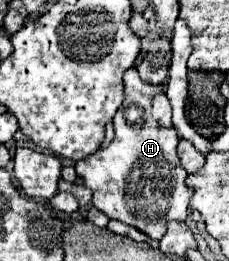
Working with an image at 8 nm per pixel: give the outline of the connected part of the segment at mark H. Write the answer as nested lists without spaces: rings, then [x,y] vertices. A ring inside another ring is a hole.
[[[136,67],[126,71],[124,85],[126,99],[114,115],[116,135],[112,143],[78,161],[74,167],[78,177],[84,179],[84,185],[94,191],[92,205],[96,209],[104,211],[110,219],[118,219],[140,229],[150,241],[160,241],[170,221],[186,221],[194,189],[186,185],[188,173],[182,169],[176,151],[180,141],[176,129],[162,127],[150,111],[152,95],[156,91],[164,91],[166,87],[144,83]],[[134,169],[136,177],[132,177]]]

